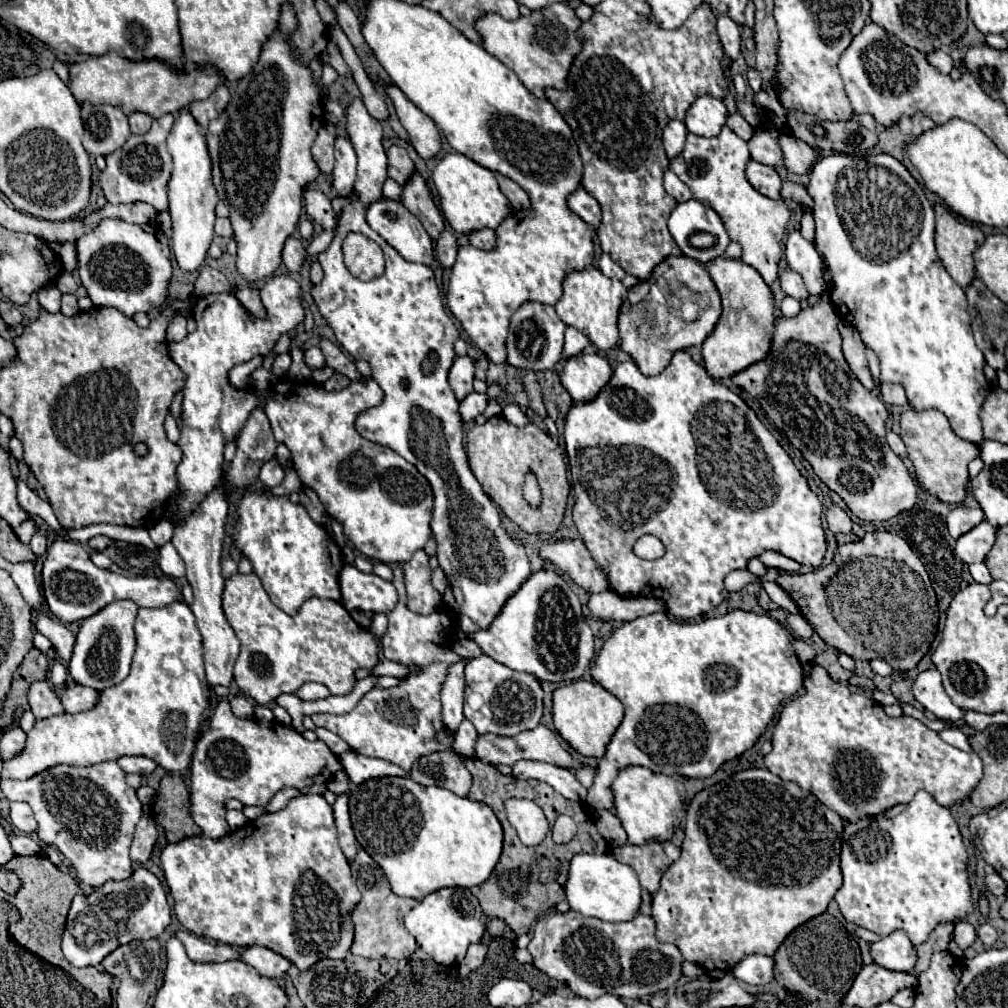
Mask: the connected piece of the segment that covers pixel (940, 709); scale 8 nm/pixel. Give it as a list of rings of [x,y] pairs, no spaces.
[[[927,669],[927,671],[919,673],[911,691],[913,691],[915,699],[939,719],[957,721],[965,715],[965,709],[953,705],[953,701],[945,693],[945,689],[941,685],[941,675],[937,673],[937,669]]]

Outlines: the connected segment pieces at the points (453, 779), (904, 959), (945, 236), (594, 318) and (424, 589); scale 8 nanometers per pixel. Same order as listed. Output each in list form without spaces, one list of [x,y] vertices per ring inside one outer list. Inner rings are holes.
[[[451,749],[419,757],[409,771],[409,779],[419,785],[437,785],[449,789],[459,797],[467,797],[471,789],[469,771],[465,769],[463,759]]]
[[[901,929],[871,943],[871,957],[877,965],[891,971],[911,971],[917,963],[915,945]]]
[[[935,203],[935,219],[937,253],[955,283],[965,287],[975,277],[973,251],[985,241],[985,235],[977,225],[957,219],[955,215],[951,215],[949,209],[943,209],[943,205],[939,203]]]
[[[597,267],[571,271],[563,279],[563,295],[557,301],[555,311],[565,325],[577,327],[581,333],[585,333],[591,339],[591,343],[597,345],[599,351],[605,351],[615,347],[615,343],[619,341],[617,315],[625,295],[627,289],[621,285],[621,281],[613,281],[605,277]]]
[[[417,551],[411,561],[403,565],[407,585],[407,607],[415,613],[431,613],[443,603],[443,597],[431,587],[431,571],[427,565],[425,551]]]

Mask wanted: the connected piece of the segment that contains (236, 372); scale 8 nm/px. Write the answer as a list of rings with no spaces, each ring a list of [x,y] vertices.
[[[253,357],[251,361],[233,367],[233,369],[229,371],[229,381],[231,381],[231,385],[235,385],[237,389],[247,389],[251,371],[255,371],[257,367],[261,367],[261,363],[263,363],[263,357]]]

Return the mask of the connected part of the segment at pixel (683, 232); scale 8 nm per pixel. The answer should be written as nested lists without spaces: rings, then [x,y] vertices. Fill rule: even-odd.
[[[691,199],[691,201],[685,201],[685,203],[679,203],[671,217],[669,217],[669,231],[675,239],[675,243],[679,245],[679,249],[683,251],[683,255],[699,261],[701,265],[713,261],[715,257],[721,257],[729,245],[729,235],[723,227],[723,221],[721,217],[717,217],[717,213],[713,209],[709,209],[707,205],[703,205],[701,201],[697,199]]]

